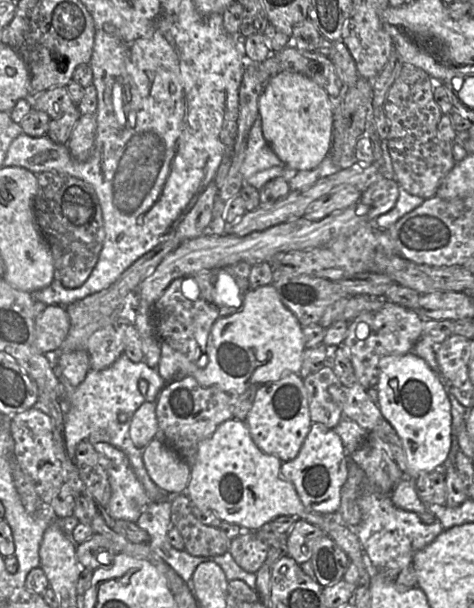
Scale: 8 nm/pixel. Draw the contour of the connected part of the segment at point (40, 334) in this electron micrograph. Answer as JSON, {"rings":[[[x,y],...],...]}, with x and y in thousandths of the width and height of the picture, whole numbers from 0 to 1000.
{"rings":[[[127,502],[97,503],[72,525],[74,567],[91,582],[120,579],[139,556],[148,526],[139,507]]]}

